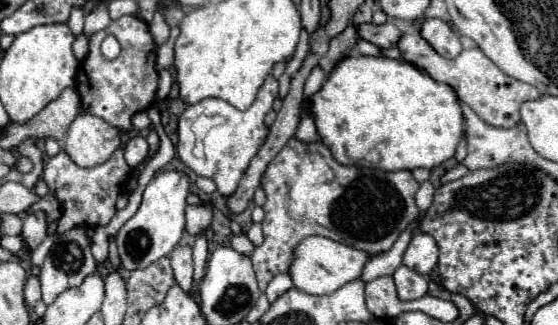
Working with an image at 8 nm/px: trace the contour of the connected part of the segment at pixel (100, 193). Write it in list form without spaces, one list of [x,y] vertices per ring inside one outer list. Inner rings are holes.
[[[119,147],[113,157],[103,163],[103,165],[97,165],[97,167],[91,167],[91,169],[83,169],[83,167],[77,167],[67,153],[59,153],[55,157],[51,157],[43,169],[43,181],[47,183],[49,191],[57,197],[57,201],[61,203],[61,217],[57,221],[57,233],[55,235],[49,235],[41,245],[39,249],[47,251],[51,249],[51,245],[67,231],[71,231],[73,227],[97,227],[97,225],[107,225],[111,221],[111,217],[115,215],[115,201],[121,193],[121,187],[119,185],[125,185],[129,173],[131,173],[131,167],[125,163],[123,159],[123,147]]]

